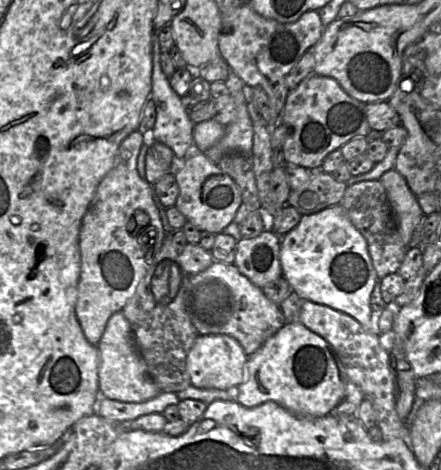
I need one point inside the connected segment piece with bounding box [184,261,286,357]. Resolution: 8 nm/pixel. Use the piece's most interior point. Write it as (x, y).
(219, 300)

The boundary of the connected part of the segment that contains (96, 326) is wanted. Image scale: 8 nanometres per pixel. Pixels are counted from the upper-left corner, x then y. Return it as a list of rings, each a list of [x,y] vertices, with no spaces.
[[[139,130],[131,132],[119,145],[114,167],[98,184],[89,208],[83,216],[79,231],[80,276],[75,315],[86,339],[96,346],[105,330],[109,318],[121,311],[134,295],[140,281],[146,276],[150,266],[147,261],[149,248],[160,251],[166,237],[162,221],[162,209],[158,204],[153,186],[137,170],[137,159],[141,147],[148,142],[148,135]]]

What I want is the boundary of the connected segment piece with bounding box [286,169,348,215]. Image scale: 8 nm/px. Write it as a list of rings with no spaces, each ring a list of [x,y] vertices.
[[[319,169],[312,173],[308,181],[290,192],[286,205],[294,207],[301,215],[313,214],[325,208],[340,204],[347,187],[346,182],[336,181],[330,173]]]

